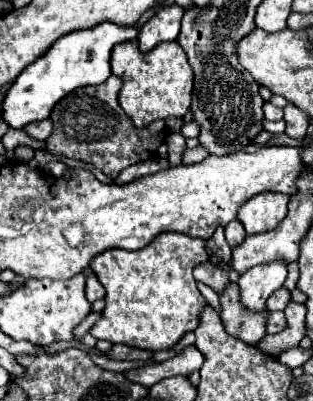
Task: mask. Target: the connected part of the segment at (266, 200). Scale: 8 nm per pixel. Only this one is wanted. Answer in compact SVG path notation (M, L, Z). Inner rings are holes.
M257 194L239 208L237 220L249 236L269 232L287 216L287 204L289 198L285 194Z

